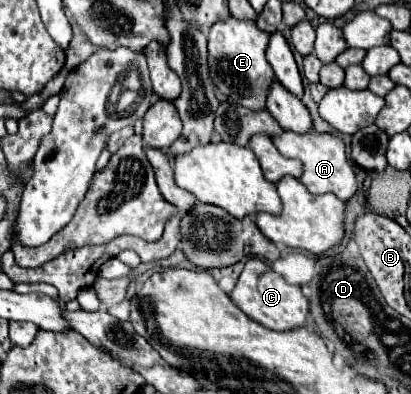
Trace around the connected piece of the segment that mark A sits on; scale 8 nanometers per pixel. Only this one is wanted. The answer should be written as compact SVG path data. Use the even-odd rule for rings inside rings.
M283 131L281 135L273 137L273 143L279 147L279 151L285 157L293 157L293 159L299 159L303 163L303 173L301 173L299 181L309 189L309 193L313 193L313 195L333 193L341 201L347 201L357 191L357 181L355 181L353 167L347 161L345 145L337 135L317 133L317 131L309 131L309 133Z

